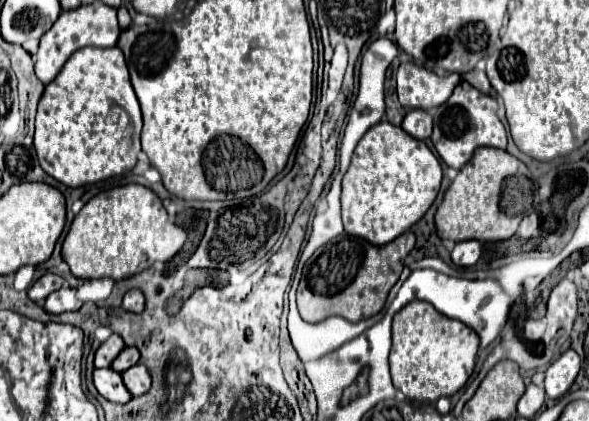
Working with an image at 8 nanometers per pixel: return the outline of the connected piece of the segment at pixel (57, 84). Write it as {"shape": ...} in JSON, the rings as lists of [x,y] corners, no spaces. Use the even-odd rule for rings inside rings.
{"shape":[[[118,47],[78,49],[62,67],[58,77],[46,85],[36,113],[34,147],[42,169],[66,187],[80,187],[104,181],[108,177],[130,171],[140,153],[142,113],[136,97],[124,53]]]}

